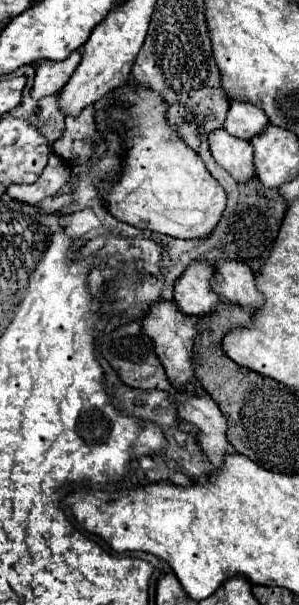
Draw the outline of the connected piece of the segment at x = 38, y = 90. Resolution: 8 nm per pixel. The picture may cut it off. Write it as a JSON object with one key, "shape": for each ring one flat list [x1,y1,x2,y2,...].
{"shape":[[73,52,69,58,61,60,61,62,47,62,43,60,35,72,35,84,31,88,31,96,35,100,43,98,43,96,51,96,51,94,59,94,61,88,67,84,67,80,71,78,71,74,75,72,75,68,79,66,81,54]]}

